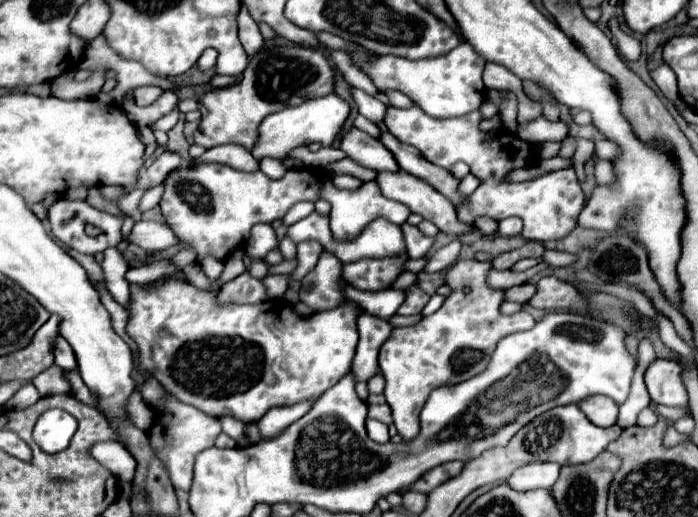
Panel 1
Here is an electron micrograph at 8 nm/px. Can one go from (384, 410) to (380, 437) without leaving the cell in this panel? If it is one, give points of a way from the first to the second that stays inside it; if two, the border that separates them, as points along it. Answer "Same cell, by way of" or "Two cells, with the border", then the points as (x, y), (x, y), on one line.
Two cells, with the border (367, 419), (374, 419), (378, 422), (381, 422), (382, 424), (388, 425)

